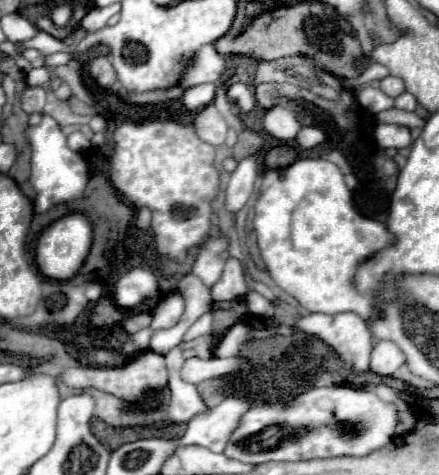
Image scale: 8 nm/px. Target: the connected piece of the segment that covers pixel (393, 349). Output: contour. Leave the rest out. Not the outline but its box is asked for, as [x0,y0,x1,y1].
[370,341,406,375]

